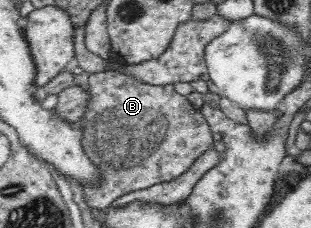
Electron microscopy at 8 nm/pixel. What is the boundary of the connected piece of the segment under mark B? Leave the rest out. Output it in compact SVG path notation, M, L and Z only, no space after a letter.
M101 70L88 76L91 105L78 123L83 123L83 145L92 162L103 170L103 186L92 189L92 207L110 207L125 194L142 190L155 184L165 183L186 174L200 154L213 144L210 125L186 96L174 91L173 85L154 86L136 78L128 71Z

